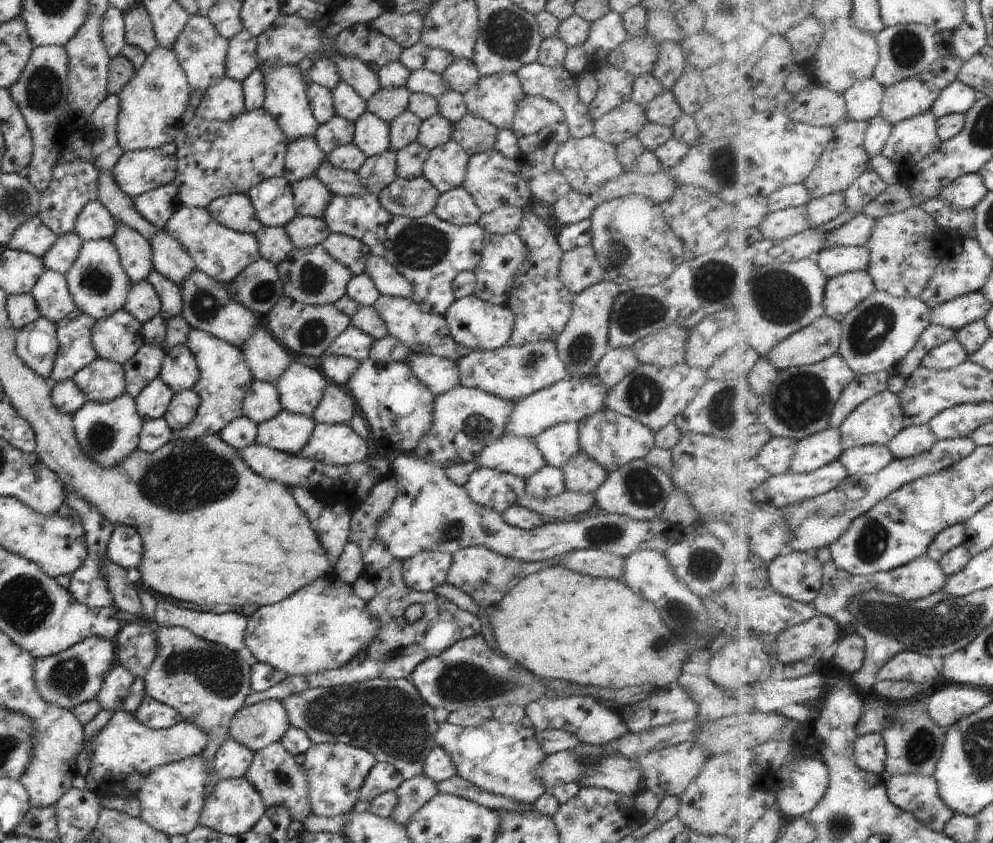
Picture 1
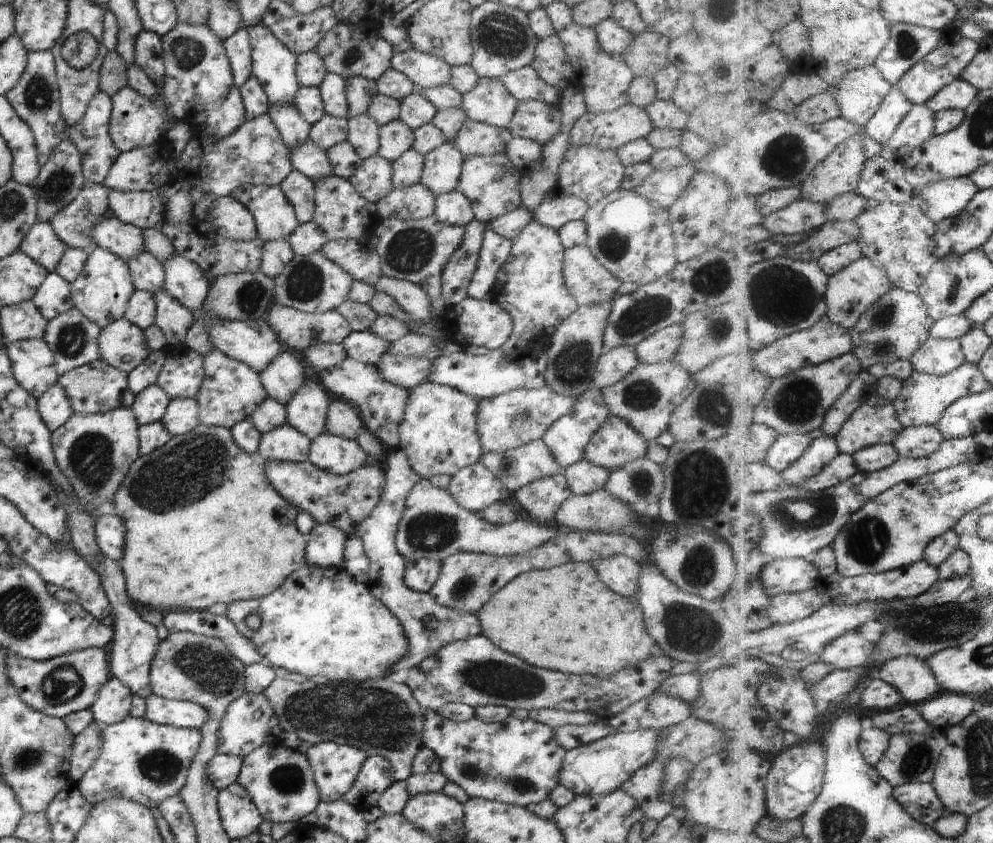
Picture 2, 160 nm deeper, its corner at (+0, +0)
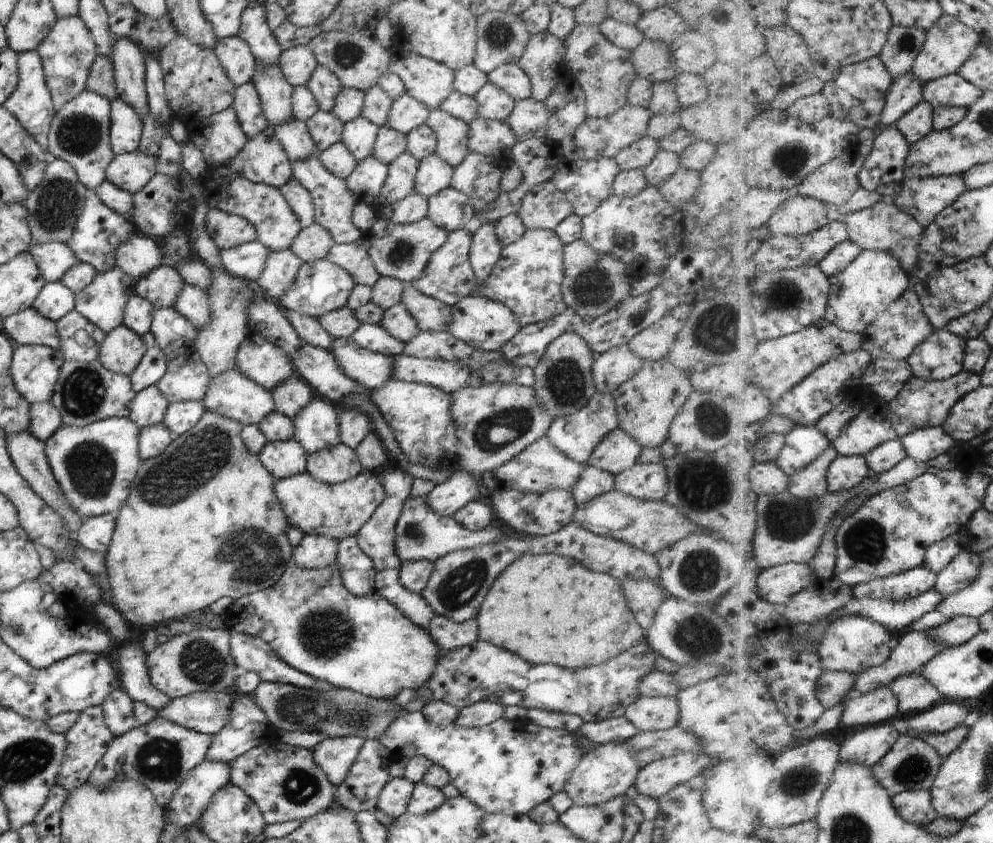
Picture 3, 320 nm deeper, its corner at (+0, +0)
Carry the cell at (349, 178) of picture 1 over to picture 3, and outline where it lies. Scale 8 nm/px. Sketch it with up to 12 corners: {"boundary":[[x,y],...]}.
{"boundary":[[304,121],[273,130],[290,162],[318,155]]}

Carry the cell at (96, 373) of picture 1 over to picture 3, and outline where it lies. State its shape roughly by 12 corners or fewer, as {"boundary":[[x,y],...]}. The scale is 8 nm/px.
{"boundary":[[64,361],[49,402],[66,426],[130,416],[128,375]]}

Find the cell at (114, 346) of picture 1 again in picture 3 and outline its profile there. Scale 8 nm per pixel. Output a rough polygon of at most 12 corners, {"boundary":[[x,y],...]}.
{"boundary":[[121,325],[106,334],[97,359],[129,376],[147,348]]}

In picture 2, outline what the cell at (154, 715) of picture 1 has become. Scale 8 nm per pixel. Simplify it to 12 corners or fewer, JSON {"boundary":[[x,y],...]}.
{"boundary":[[145,699],[143,719],[199,730],[206,710],[194,702]]}

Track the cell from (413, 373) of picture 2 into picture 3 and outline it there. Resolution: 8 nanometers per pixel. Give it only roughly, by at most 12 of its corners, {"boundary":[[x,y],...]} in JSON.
{"boundary":[[334,339],[346,376],[370,390],[392,380],[392,358]]}

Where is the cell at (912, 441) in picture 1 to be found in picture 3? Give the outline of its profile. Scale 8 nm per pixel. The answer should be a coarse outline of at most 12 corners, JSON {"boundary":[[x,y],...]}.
{"boundary":[[944,426],[901,438],[909,457],[930,462],[949,454],[957,440]]}

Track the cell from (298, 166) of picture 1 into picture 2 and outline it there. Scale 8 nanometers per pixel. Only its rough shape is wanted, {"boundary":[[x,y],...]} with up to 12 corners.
{"boundary":[[269,106],[291,151],[310,140],[310,128],[294,106]]}

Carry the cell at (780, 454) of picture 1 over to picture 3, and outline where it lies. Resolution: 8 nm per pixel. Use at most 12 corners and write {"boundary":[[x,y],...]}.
{"boundary":[[817,426],[785,433],[777,464],[788,476],[805,470],[830,449]]}

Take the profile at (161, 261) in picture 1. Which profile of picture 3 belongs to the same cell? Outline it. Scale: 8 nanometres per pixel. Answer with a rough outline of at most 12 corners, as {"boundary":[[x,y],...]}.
{"boundary":[[182,286],[173,308],[197,331],[210,320],[207,292]]}

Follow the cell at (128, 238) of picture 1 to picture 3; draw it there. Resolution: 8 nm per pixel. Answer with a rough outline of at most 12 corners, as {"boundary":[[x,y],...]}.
{"boundary":[[160,264],[136,279],[154,309],[174,307],[185,283]]}

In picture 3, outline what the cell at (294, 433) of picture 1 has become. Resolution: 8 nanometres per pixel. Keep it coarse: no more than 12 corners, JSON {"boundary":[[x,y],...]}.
{"boundary":[[294,438],[266,442],[258,458],[275,480],[307,472]]}

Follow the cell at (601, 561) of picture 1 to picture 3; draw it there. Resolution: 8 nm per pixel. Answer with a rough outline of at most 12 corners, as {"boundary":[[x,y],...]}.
{"boundary":[[620,579],[628,606],[645,631],[666,593],[646,579]]}

